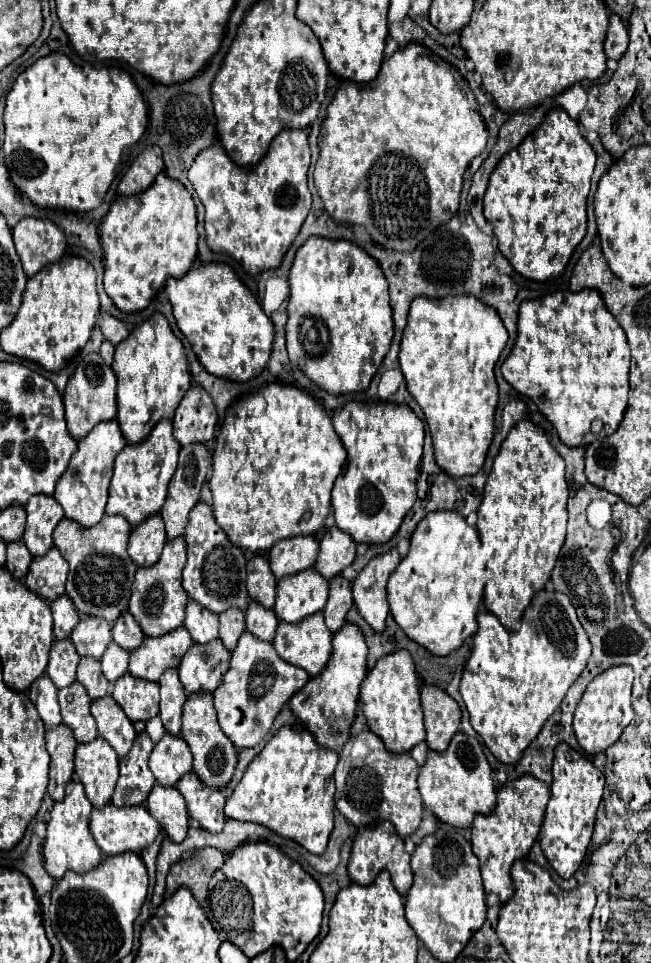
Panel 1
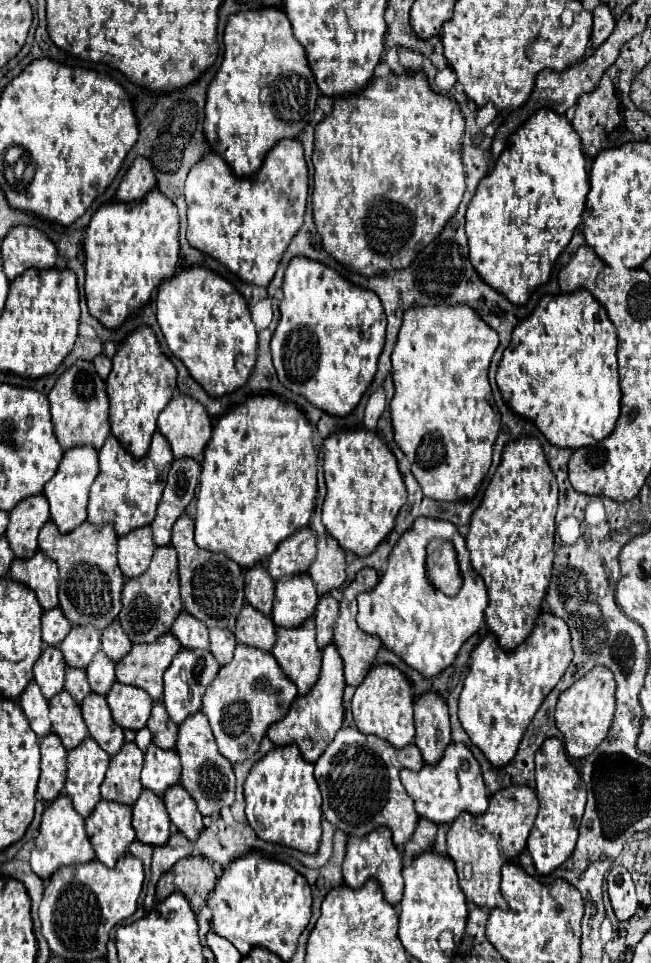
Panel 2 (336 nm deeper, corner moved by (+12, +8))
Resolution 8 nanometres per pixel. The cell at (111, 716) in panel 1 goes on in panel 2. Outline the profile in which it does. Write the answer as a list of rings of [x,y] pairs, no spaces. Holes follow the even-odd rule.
[[[90,692],[80,704],[80,708],[82,708],[82,716],[88,726],[90,736],[110,756],[118,754],[124,744],[124,730],[112,720],[112,712],[106,704],[106,696]]]

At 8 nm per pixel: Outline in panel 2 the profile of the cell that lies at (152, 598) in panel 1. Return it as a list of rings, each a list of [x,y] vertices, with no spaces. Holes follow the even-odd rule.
[[[158,546],[148,570],[136,578],[126,580],[122,590],[122,610],[120,610],[120,624],[128,638],[136,642],[154,642],[158,636],[170,632],[174,618],[182,610],[182,600],[178,592],[178,564],[176,564],[176,550],[172,546]]]

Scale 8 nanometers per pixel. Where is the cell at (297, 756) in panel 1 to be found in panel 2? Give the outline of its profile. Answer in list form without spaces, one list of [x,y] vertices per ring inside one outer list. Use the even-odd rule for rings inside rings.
[[[276,746],[260,758],[244,782],[244,798],[248,824],[262,840],[284,844],[306,854],[314,854],[318,850],[322,834],[322,796],[314,778],[314,766],[300,756],[298,746]]]

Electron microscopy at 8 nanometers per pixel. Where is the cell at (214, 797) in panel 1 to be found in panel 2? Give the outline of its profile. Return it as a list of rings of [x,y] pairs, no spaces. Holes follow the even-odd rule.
[[[180,784],[170,786],[164,792],[164,804],[170,814],[172,824],[176,824],[176,828],[188,840],[196,840],[200,836],[200,832],[204,830],[204,824],[202,824],[202,814],[198,810],[198,806],[194,804],[192,796],[186,792],[186,788],[182,788]]]

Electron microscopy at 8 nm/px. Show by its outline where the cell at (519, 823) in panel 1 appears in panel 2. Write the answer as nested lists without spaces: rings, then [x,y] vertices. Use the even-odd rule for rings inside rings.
[[[512,786],[502,788],[490,796],[490,806],[484,814],[472,816],[462,812],[452,822],[448,832],[448,856],[454,858],[456,872],[460,878],[460,888],[466,894],[468,902],[486,908],[506,908],[506,902],[500,892],[500,868],[520,856],[526,848],[526,838],[534,824],[538,812],[538,798],[536,792],[528,786]]]

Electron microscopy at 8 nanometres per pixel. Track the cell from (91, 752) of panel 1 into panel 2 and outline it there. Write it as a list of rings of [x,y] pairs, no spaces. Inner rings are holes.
[[[88,736],[84,742],[68,750],[66,794],[70,794],[80,816],[88,816],[102,800],[100,784],[108,770],[110,756]]]

